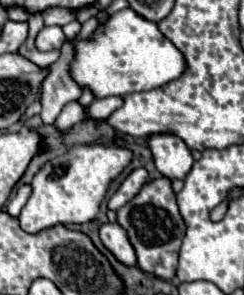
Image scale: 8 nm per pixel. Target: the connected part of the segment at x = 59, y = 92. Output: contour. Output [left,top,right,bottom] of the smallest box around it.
[40,42,82,124]

